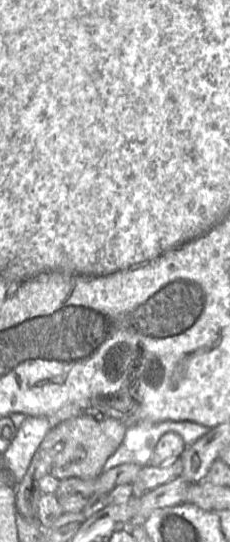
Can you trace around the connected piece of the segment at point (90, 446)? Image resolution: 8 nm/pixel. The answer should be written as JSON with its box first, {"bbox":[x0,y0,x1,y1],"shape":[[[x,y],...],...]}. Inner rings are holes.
{"bbox":[16,414,126,523],"shape":[[[94,414],[80,415],[54,426],[44,437],[32,457],[30,466],[22,482],[16,487],[16,510],[29,523],[38,523],[38,501],[43,494],[40,480],[45,475],[56,479],[71,478],[91,480],[103,471],[103,465],[121,444],[126,424],[111,417]]]}

